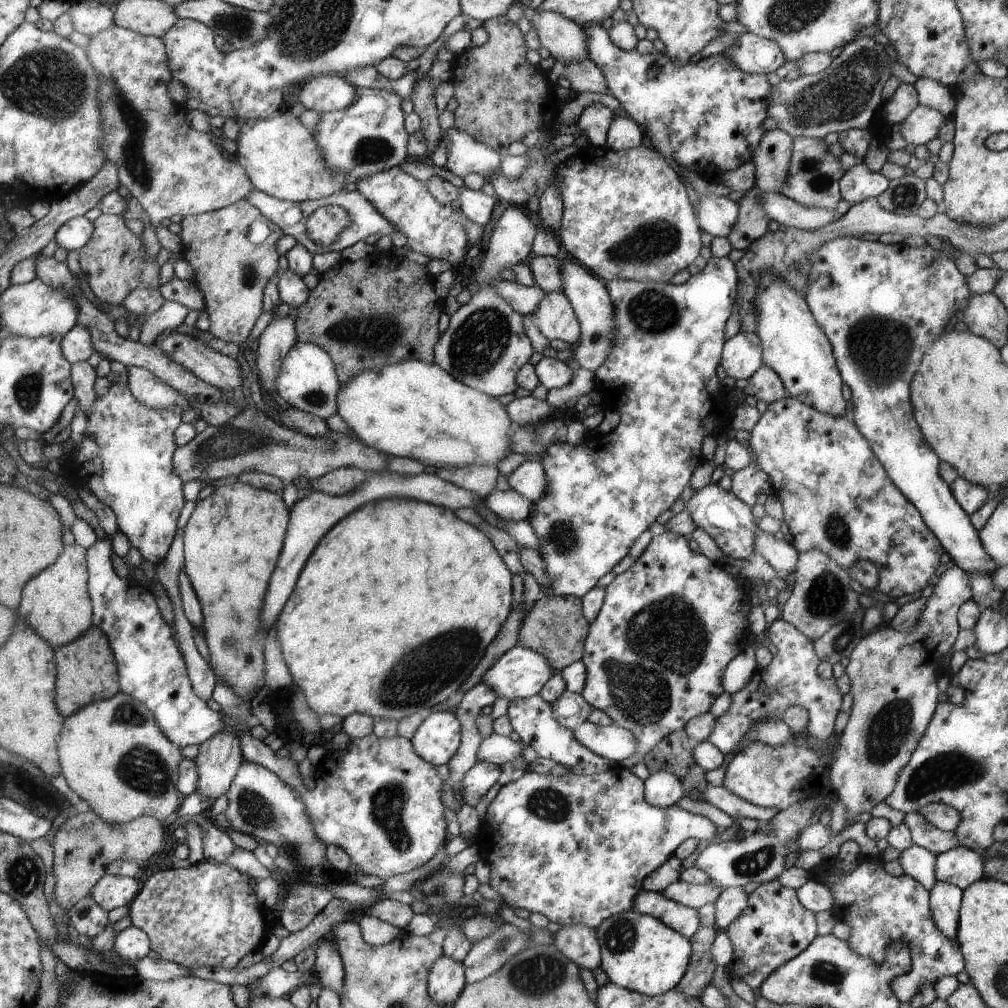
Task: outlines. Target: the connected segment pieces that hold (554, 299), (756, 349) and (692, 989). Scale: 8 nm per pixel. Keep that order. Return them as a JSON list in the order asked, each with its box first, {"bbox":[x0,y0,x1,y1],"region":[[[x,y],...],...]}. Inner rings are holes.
[{"bbox":[533,292,581,344],"region":[[[547,292],[544,294],[544,300],[538,304],[538,308],[533,312],[533,322],[535,330],[540,330],[542,336],[548,338],[549,341],[556,338],[574,344],[581,339],[581,321],[574,312],[573,304],[570,304],[569,297],[563,292]]]},{"bbox":[721,331,764,380],"region":[[[740,331],[725,342],[721,365],[736,380],[749,379],[764,366],[764,348],[757,333]]]},{"bbox":[673,926,716,998],"region":[[[700,926],[689,937],[693,945],[692,958],[684,978],[673,988],[674,992],[682,992],[686,996],[700,998],[704,988],[710,984],[712,972],[716,970],[716,966],[712,964],[712,958],[710,958],[710,948],[712,948],[712,942],[714,942],[714,936],[716,936],[714,927]]]}]

